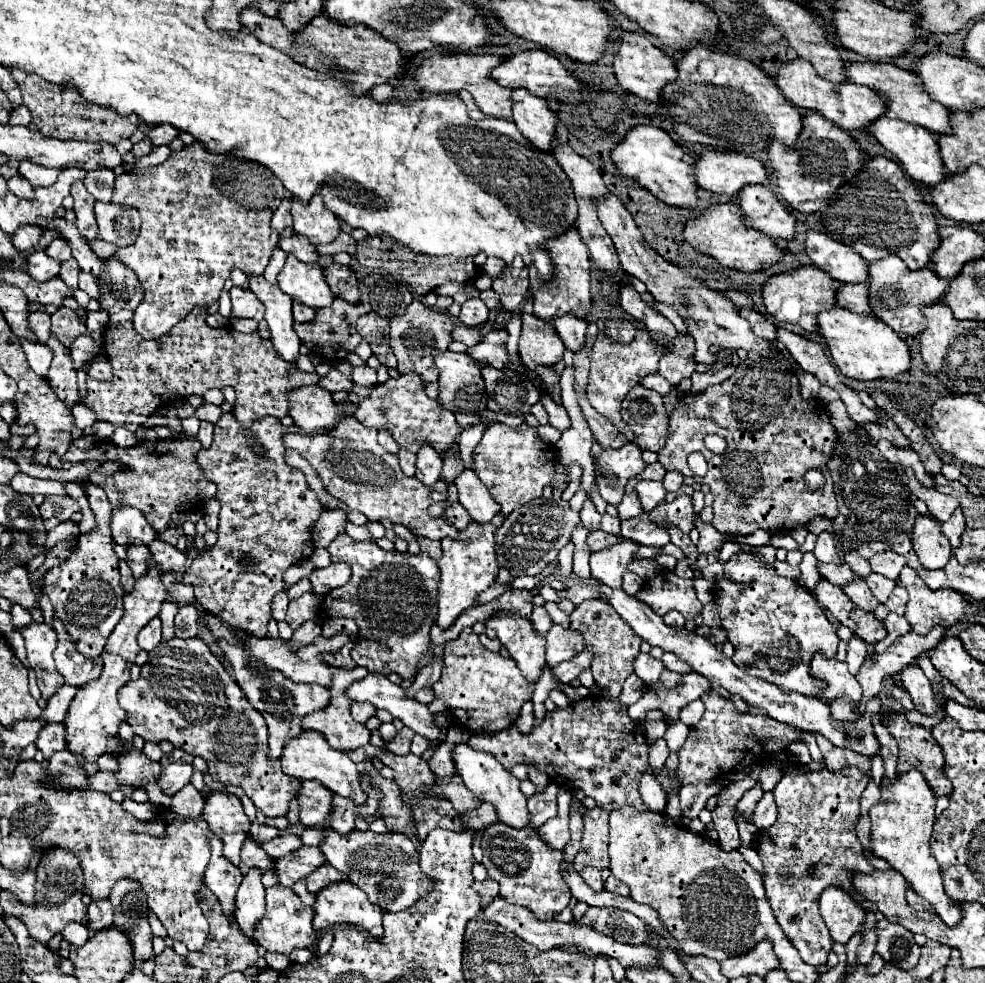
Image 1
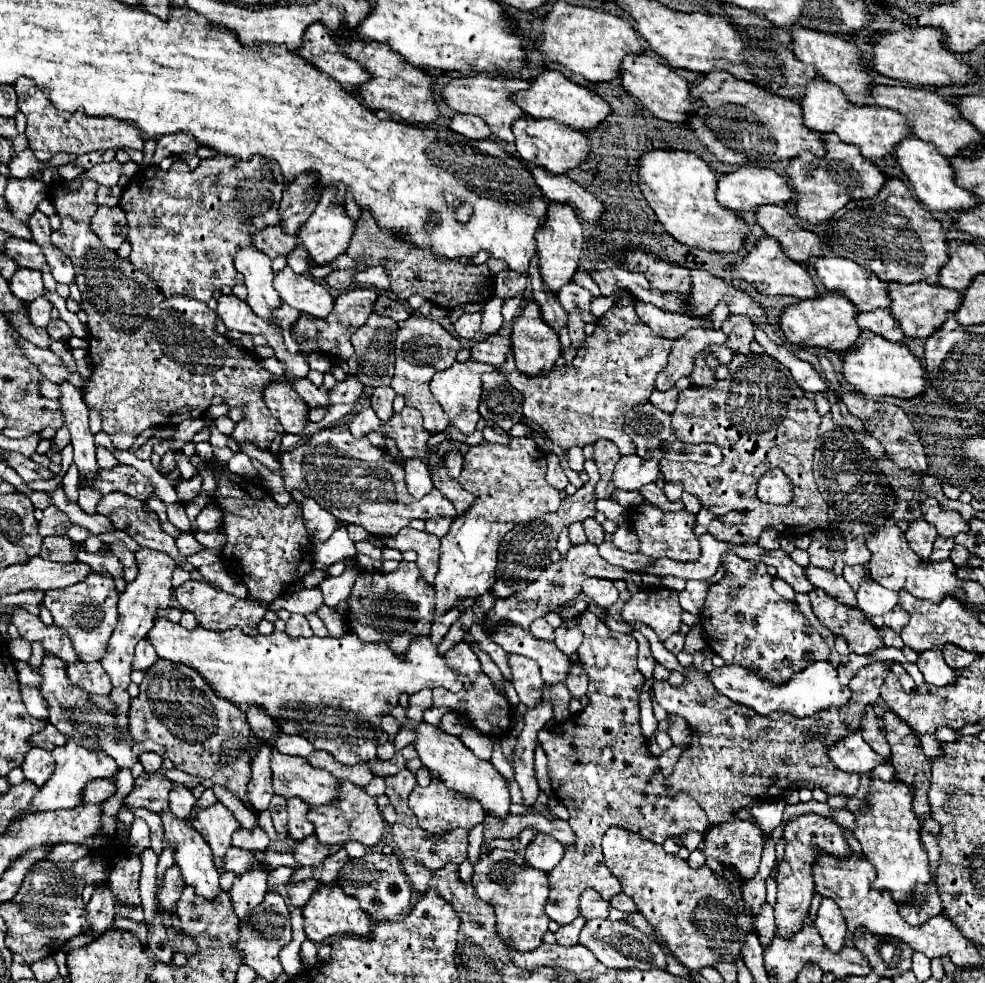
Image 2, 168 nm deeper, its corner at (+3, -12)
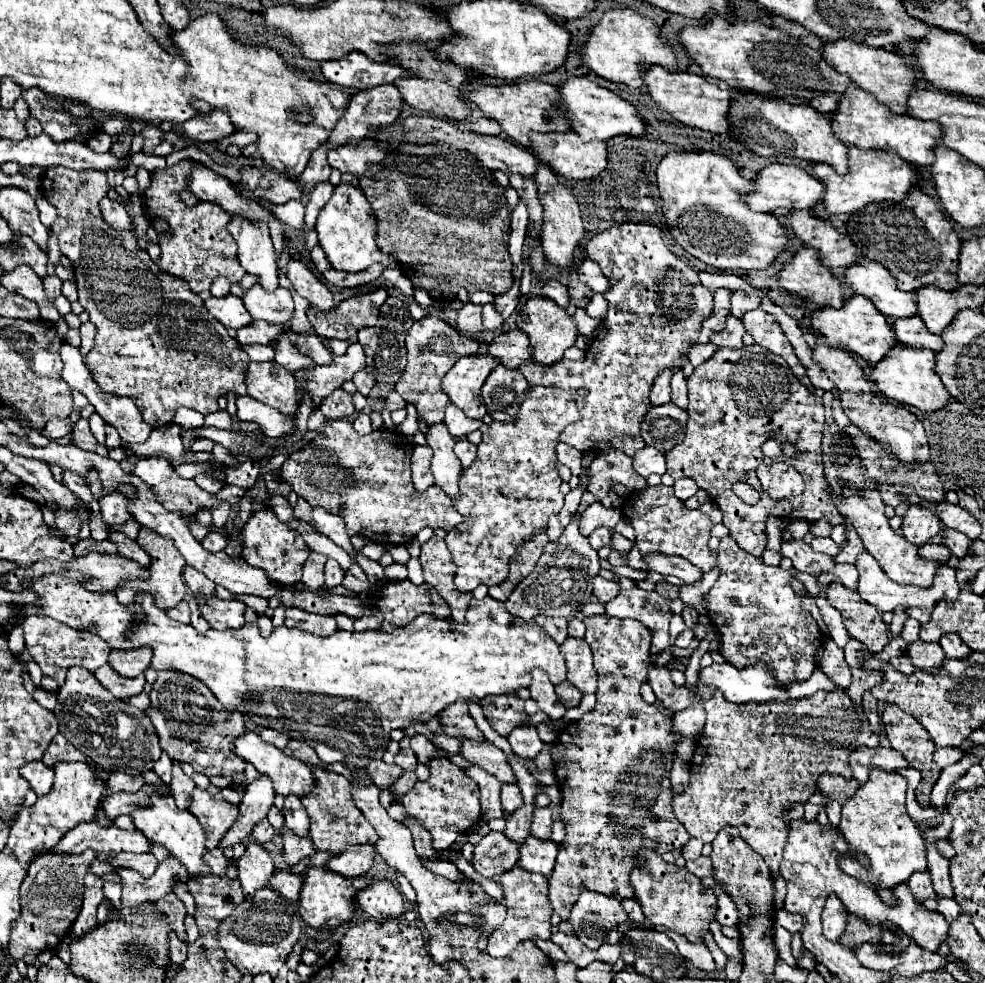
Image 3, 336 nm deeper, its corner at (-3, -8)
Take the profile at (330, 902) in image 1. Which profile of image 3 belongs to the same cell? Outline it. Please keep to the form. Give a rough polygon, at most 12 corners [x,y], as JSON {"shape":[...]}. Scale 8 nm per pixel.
{"shape":[[308,866],[298,912],[316,930],[354,916],[364,878]]}

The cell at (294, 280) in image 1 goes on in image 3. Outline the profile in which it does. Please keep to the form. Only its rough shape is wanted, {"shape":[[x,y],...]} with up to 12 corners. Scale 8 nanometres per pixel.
{"shape":[[302,260],[288,264],[294,290],[314,308],[334,308],[332,292]]}

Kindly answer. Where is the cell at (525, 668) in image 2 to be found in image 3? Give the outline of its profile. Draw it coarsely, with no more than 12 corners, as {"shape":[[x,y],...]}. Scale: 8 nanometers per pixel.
{"shape":[[532,670],[532,700],[552,720],[566,708],[560,704],[554,684],[542,670]]}

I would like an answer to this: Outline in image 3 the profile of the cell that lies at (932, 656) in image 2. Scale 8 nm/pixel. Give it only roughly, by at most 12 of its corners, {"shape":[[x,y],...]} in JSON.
{"shape":[[908,644],[916,668],[932,672],[946,658],[940,644]]}

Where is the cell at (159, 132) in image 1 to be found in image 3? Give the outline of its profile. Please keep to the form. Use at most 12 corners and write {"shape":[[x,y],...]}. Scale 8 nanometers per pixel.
{"shape":[[224,108],[184,122],[196,142],[214,142],[236,132]]}

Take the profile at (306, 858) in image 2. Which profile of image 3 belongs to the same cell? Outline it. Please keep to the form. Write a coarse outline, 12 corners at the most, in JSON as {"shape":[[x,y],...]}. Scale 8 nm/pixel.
{"shape":[[282,830],[282,858],[288,866],[316,854],[310,838]]}

